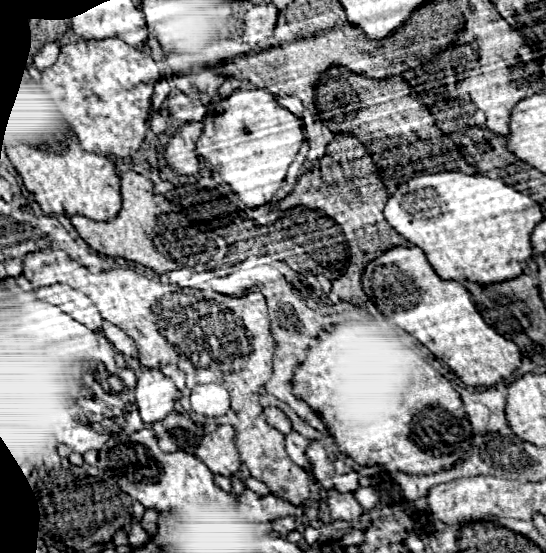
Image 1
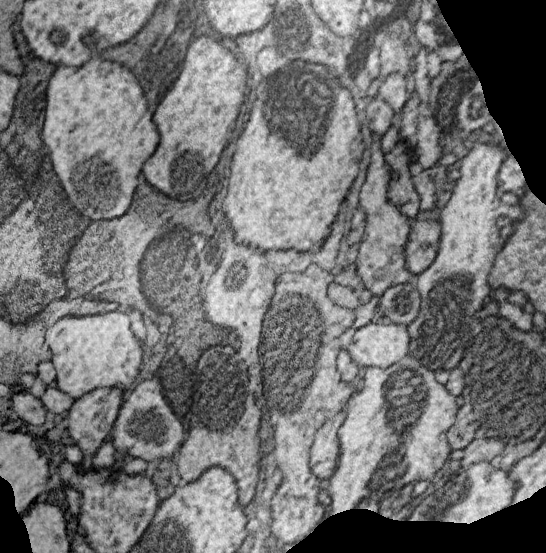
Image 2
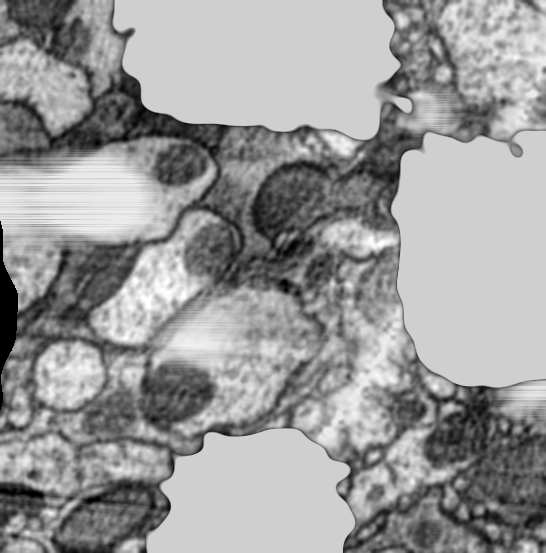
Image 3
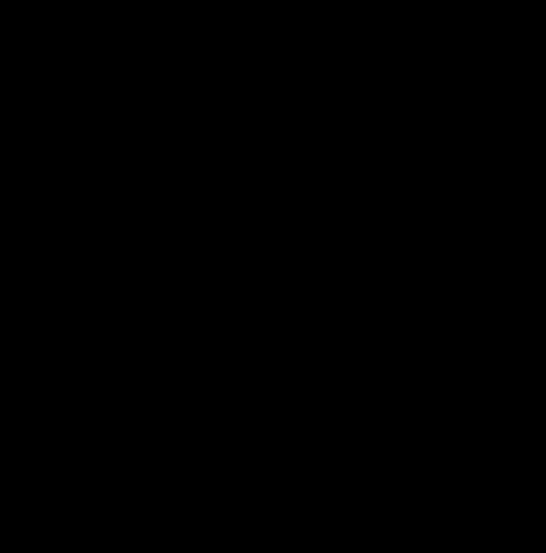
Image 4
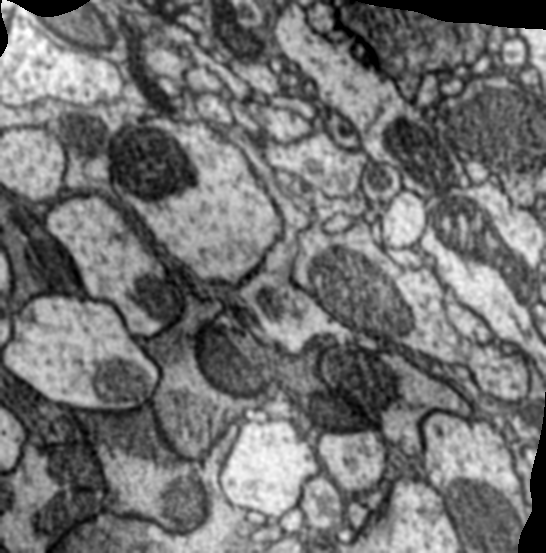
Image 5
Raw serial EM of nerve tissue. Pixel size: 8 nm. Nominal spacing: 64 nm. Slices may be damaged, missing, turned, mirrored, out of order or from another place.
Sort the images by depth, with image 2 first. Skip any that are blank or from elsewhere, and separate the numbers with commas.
2, 5, 3, 1

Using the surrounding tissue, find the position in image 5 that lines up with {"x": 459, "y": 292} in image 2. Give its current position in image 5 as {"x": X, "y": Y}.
{"x": 398, "y": 123}

